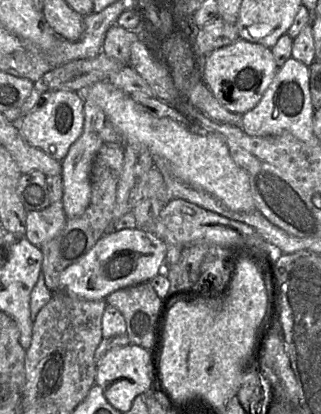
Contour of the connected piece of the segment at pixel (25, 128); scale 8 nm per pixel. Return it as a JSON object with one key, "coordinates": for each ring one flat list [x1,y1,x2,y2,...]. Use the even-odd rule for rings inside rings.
{"coordinates":[[59,90,44,94,38,104,18,123,21,136,30,145,43,150,52,158,62,161,71,145,80,137,84,124,84,99,80,92]]}

